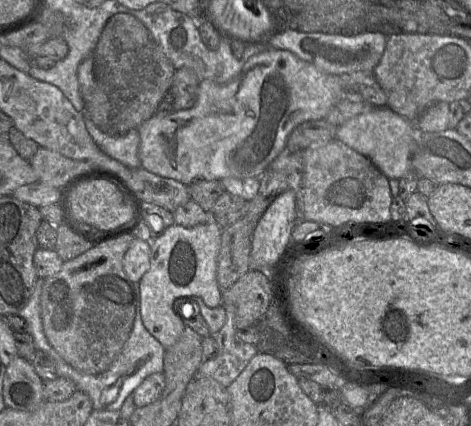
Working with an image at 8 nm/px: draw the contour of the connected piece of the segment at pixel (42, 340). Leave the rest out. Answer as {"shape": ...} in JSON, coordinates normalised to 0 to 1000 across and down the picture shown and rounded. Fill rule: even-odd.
{"shape":[[[81,650],[59,711],[38,732],[36,739],[55,754],[62,768],[62,782],[70,791],[79,822],[100,829],[110,840],[121,840],[130,836],[106,810],[91,775],[87,744],[87,685],[93,657],[96,655]]]}

